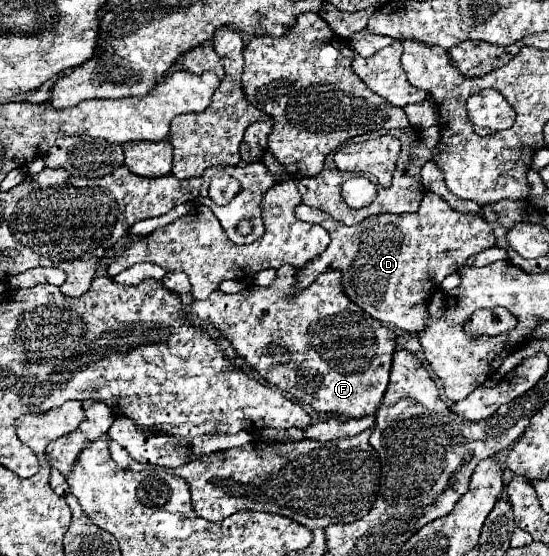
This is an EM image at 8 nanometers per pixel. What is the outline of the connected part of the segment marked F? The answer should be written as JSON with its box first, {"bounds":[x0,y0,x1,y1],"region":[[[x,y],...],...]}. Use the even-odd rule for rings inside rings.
{"bounds":[190,264,396,418],"region":[[[284,264],[276,270],[276,280],[270,286],[250,286],[236,294],[214,290],[206,300],[194,300],[190,312],[196,316],[210,316],[210,324],[230,340],[236,352],[252,364],[254,370],[258,370],[272,386],[286,394],[294,394],[316,412],[334,412],[348,418],[362,418],[362,414],[374,416],[388,386],[388,374],[396,350],[396,332],[358,310],[354,302],[348,302],[346,294],[342,294],[342,274],[328,270],[298,296],[290,294],[294,278],[296,270],[290,264]]]}

